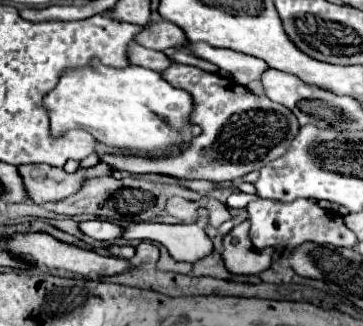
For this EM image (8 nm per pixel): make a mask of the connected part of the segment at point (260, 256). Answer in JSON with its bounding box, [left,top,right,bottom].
[222,221,272,275]

